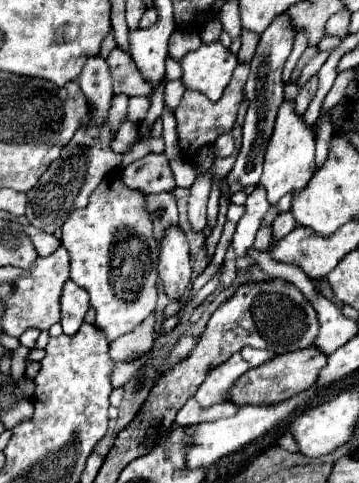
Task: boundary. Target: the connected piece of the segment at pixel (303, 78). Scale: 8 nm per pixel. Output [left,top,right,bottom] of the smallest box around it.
[296,51,330,89]

